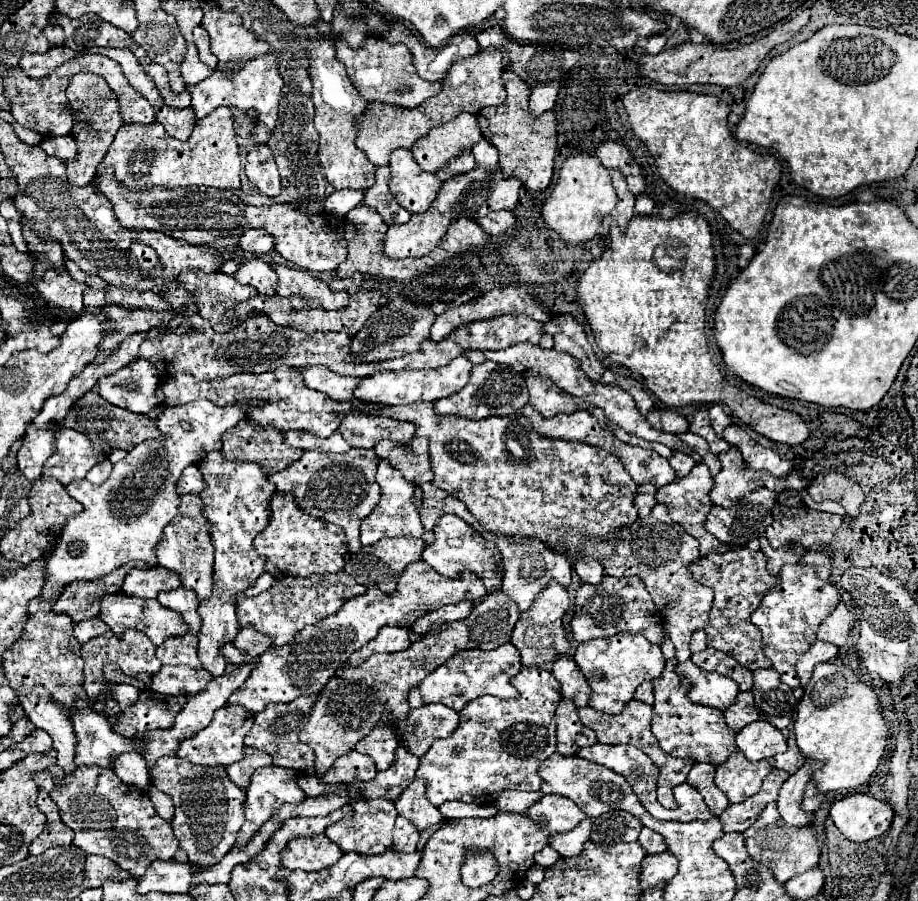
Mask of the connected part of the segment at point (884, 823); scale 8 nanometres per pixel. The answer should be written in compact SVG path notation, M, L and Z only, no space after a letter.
M851 795L835 801L829 811L841 835L853 843L865 843L889 831L893 809L889 803L869 795Z

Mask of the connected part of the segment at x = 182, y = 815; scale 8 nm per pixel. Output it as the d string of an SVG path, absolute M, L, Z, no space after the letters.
M161 757L149 771L149 777L159 791L173 799L175 805L175 815L171 821L173 831L181 847L187 851L189 861L193 865L199 865L199 869L203 869L203 865L215 865L215 861L221 861L235 845L237 831L245 821L243 817L245 793L229 781L227 771L223 769L221 779L219 769L185 765L183 759L179 757Z

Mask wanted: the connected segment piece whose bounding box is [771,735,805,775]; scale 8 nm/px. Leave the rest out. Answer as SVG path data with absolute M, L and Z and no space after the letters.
M789 735L787 743L789 743L789 749L787 749L785 753L781 753L781 755L775 755L775 757L771 759L771 763L773 763L779 771L785 771L787 775L791 775L791 773L795 773L795 769L799 769L799 765L805 765L805 759L799 755L799 749L797 749L797 745L795 745L793 735Z

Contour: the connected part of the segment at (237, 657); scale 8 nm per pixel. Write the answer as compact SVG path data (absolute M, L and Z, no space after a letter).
M233 643L223 645L221 653L223 653L223 657L227 659L227 663L231 663L231 665L239 665L239 663L245 661L245 653L243 653L241 649L237 649Z

